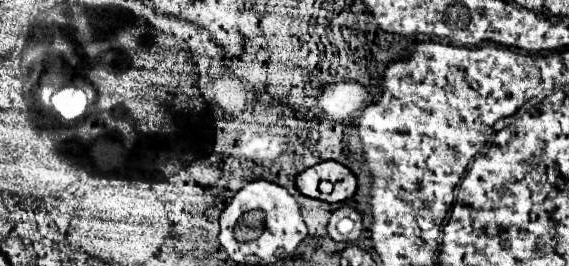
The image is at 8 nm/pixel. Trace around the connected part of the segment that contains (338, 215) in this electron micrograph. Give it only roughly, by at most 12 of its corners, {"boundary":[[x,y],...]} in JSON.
{"boundary":[[340,206],[328,222],[332,240],[356,242],[362,216]]}

